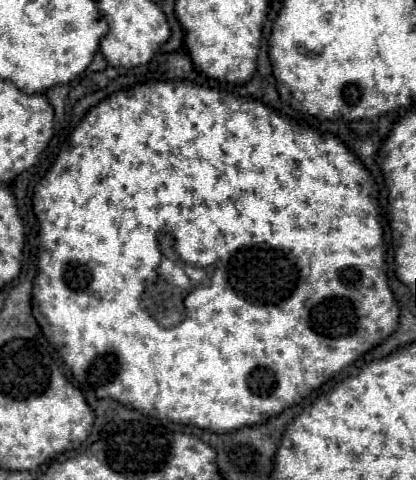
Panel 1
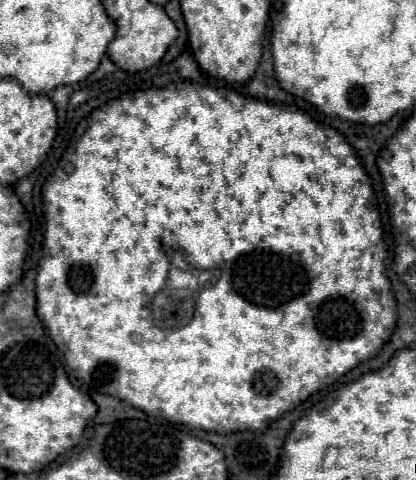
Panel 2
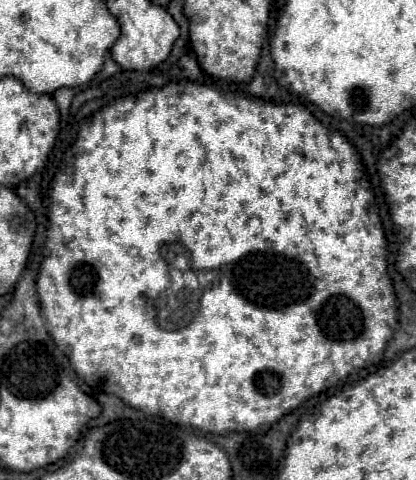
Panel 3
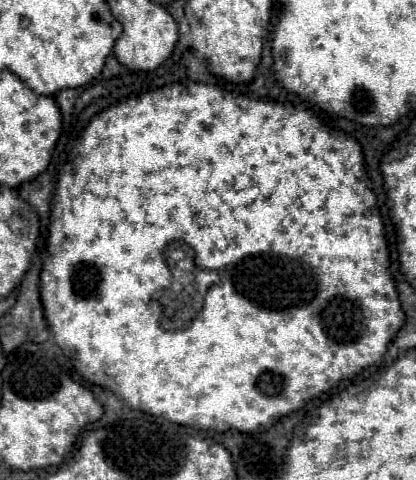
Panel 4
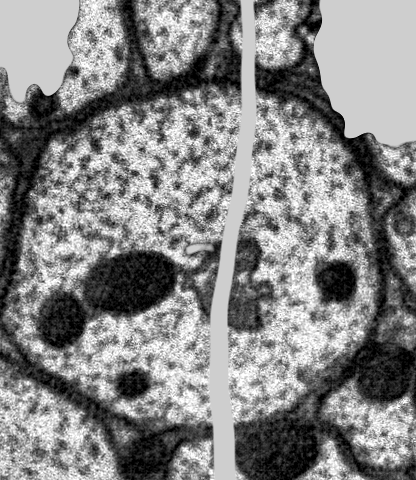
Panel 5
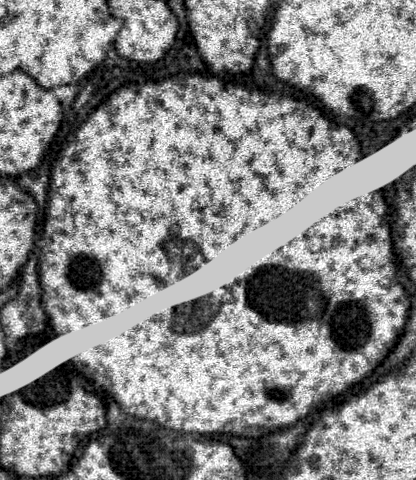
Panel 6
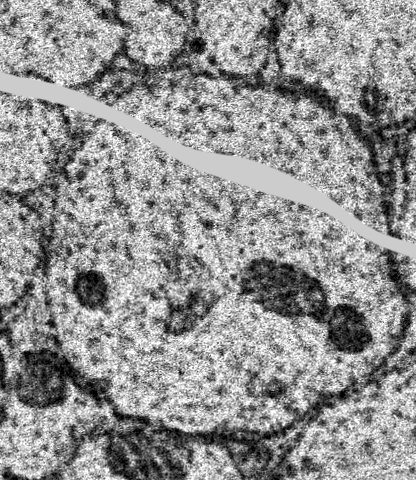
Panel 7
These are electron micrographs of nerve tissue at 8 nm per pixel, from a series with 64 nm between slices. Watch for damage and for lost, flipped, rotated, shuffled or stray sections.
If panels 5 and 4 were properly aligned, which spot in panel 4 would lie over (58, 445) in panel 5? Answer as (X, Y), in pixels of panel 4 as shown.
(343, 446)

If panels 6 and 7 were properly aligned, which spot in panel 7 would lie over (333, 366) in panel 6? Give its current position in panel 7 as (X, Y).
(328, 364)

